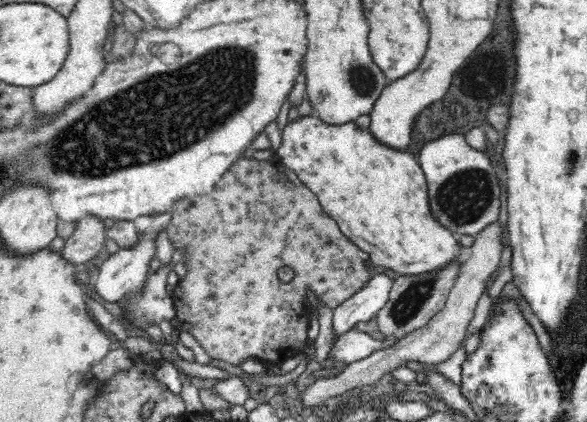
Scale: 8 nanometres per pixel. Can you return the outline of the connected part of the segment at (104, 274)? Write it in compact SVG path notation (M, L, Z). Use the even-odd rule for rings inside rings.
M157 214L153 216L153 221L151 225L145 229L144 233L138 237L138 244L134 248L123 249L114 254L111 254L108 259L106 259L98 269L96 277L93 277L94 284L94 297L99 301L103 302L105 305L113 308L115 302L119 299L123 299L125 295L132 295L141 291L141 287L145 285L145 277L149 273L149 263L155 255L155 233L161 231L161 229L166 229L168 223L170 222L170 214Z

